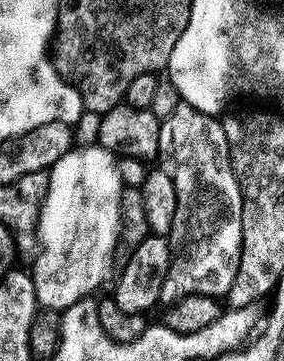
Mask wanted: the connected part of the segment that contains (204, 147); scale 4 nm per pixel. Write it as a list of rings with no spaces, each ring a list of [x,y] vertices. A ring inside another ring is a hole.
[[[182,104],[161,123],[156,161],[159,168],[171,176],[175,184],[175,197],[179,199],[175,207],[175,221],[171,223],[171,232],[167,235],[171,264],[161,293],[161,302],[165,304],[177,303],[192,294],[220,299],[228,295],[237,271],[237,256],[241,251],[241,190],[229,163],[226,127],[221,127],[217,122],[220,121],[214,115]]]

